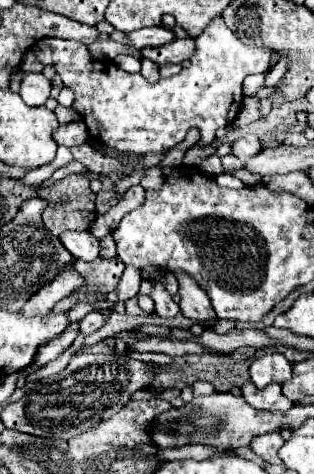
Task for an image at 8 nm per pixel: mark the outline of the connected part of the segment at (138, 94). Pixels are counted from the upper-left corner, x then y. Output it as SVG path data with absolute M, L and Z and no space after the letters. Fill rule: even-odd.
M216 17L210 21L210 25L202 31L202 35L196 37L196 53L190 59L190 65L182 69L178 75L160 79L158 83L148 83L140 73L126 73L114 65L114 61L106 59L92 59L86 51L84 43L78 41L64 41L64 39L42 39L36 43L38 47L38 59L44 65L56 65L58 75L62 77L64 85L70 87L76 95L72 107L82 115L82 121L86 123L90 135L104 143L110 149L116 149L120 153L160 153L168 151L174 145L178 145L190 127L198 127L202 133L202 139L198 145L210 145L214 141L214 135L220 127L230 125L240 107L242 107L242 81L248 75L254 73L266 73L272 63L272 51L266 47L252 47L242 43L224 23L222 17Z

